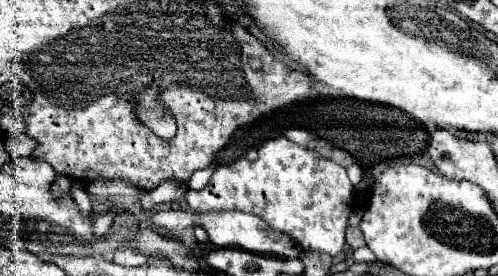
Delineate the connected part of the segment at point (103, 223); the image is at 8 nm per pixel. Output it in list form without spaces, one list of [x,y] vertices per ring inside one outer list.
[[[111,210],[107,214],[97,217],[94,221],[94,230],[96,237],[101,237],[104,232],[107,232],[113,223],[114,217],[116,216],[116,210]]]

